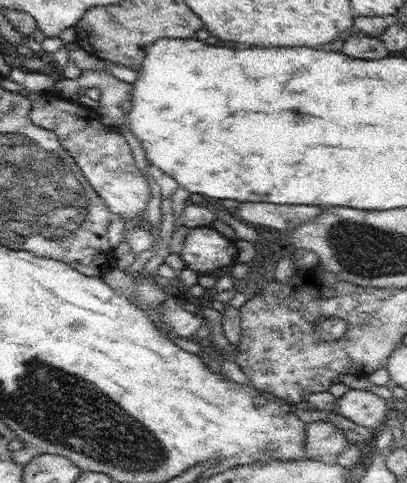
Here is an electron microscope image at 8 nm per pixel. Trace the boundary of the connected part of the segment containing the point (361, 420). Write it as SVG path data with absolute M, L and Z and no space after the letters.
M347 389L347 393L338 400L340 415L368 429L381 427L390 414L386 399L370 390Z

